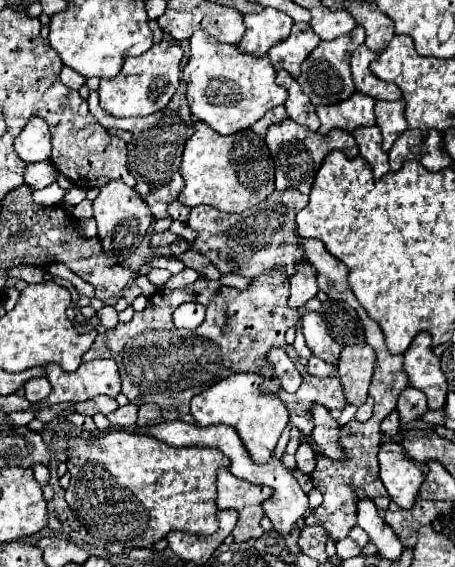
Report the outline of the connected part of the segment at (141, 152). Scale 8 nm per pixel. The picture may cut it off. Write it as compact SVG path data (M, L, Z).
M91 90L87 102L89 102L89 112L97 118L97 122L103 128L113 126L113 128L123 128L123 130L133 132L133 140L127 144L127 148L129 148L127 168L133 174L133 178L137 180L135 190L147 202L147 206L155 218L167 218L169 216L167 206L173 200L177 200L179 190L183 188L183 178L179 174L183 144L193 134L193 118L191 118L187 100L171 98L167 108L163 108L155 114L143 116L143 118L113 118L113 116L105 114L103 108L99 106L99 98L97 98L95 90Z

